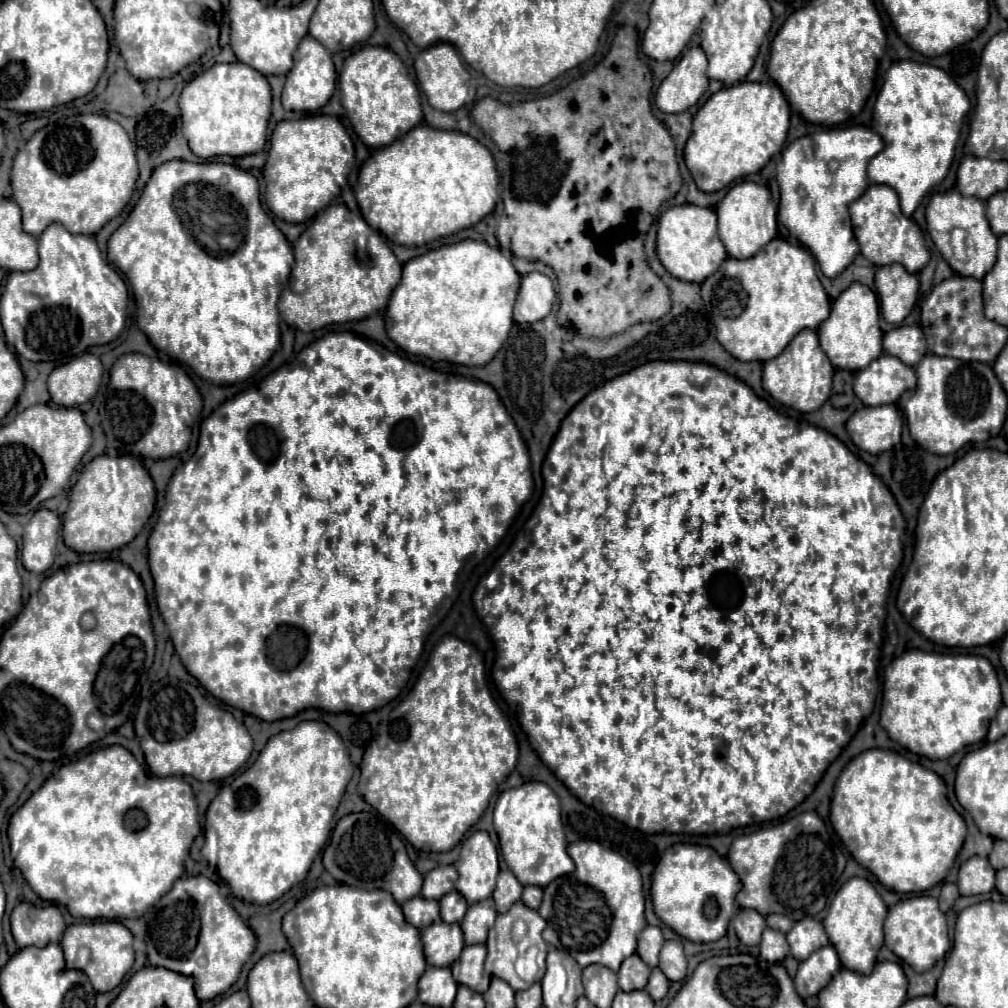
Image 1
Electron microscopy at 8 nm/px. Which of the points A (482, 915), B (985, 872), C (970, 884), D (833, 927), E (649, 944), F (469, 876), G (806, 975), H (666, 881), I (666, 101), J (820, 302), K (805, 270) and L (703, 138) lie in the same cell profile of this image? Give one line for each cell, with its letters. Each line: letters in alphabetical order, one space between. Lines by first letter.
A
B C
D
E
F
G
H
I
J K
L

